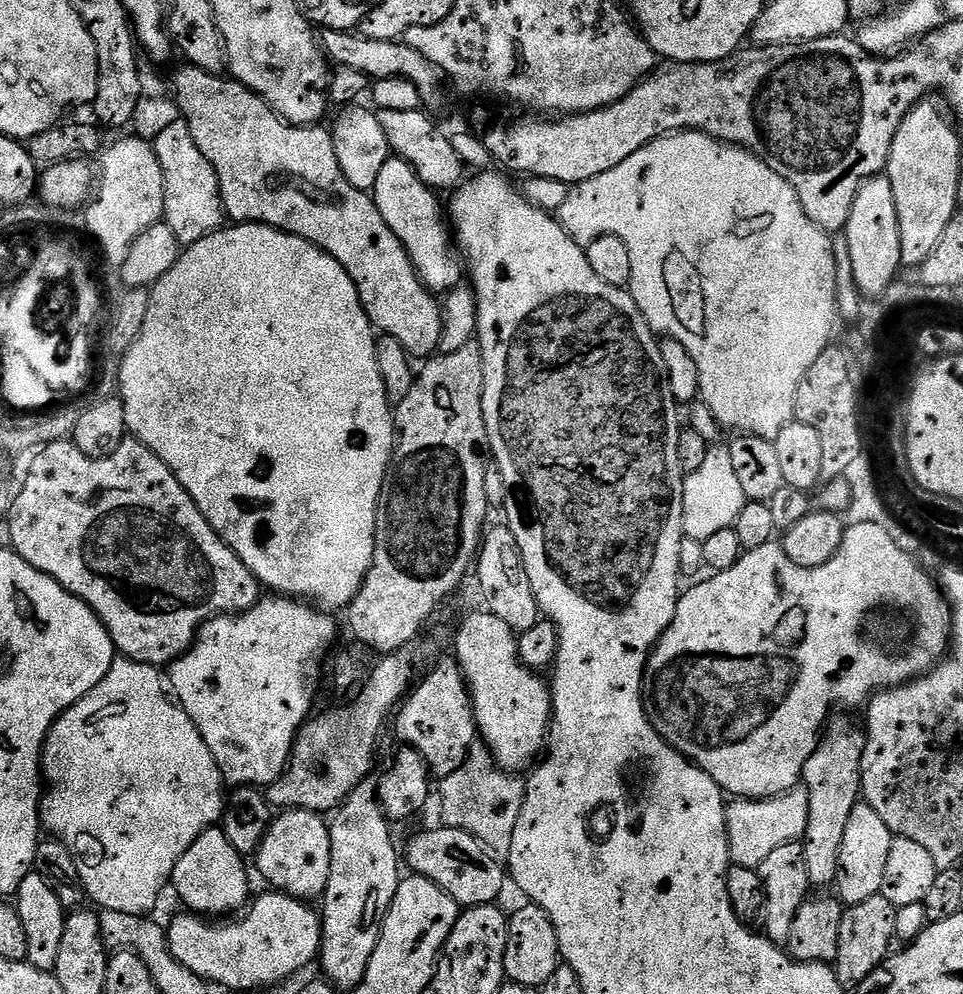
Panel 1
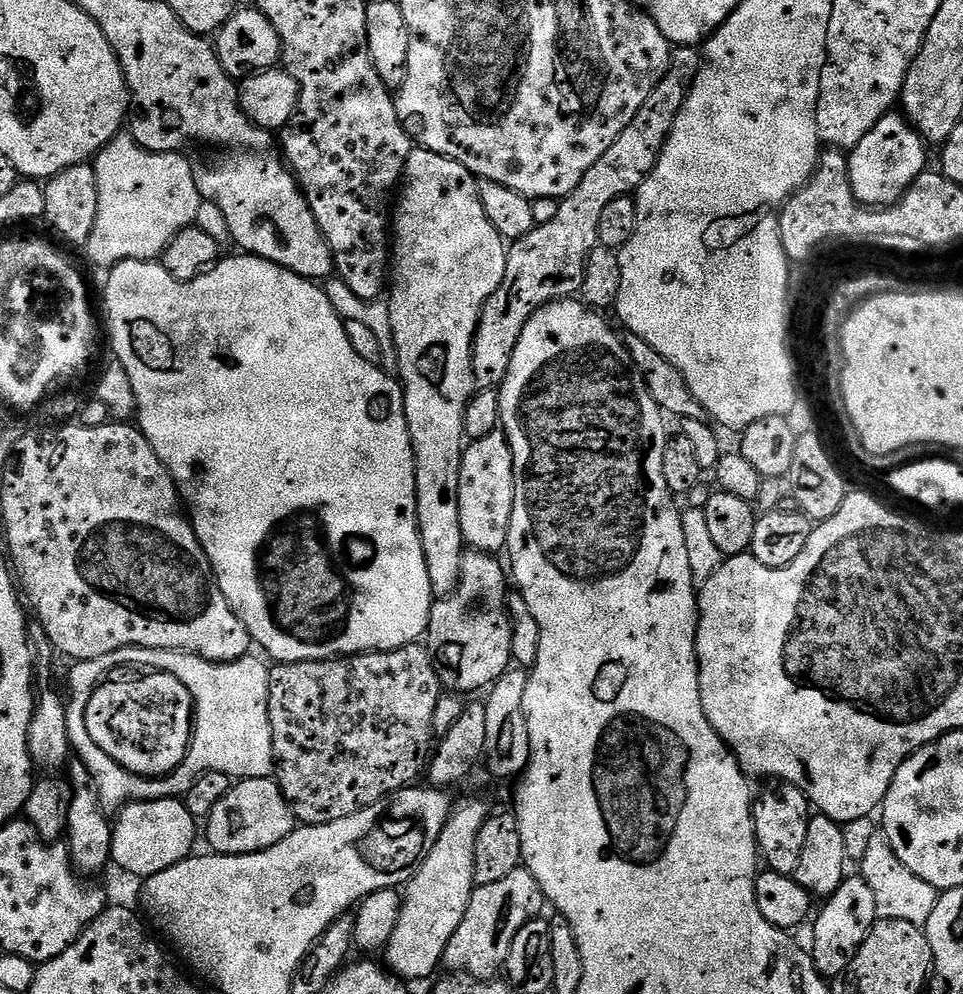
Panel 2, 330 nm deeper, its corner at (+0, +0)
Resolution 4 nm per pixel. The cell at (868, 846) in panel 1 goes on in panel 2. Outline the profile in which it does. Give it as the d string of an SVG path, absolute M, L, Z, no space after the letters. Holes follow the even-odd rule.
M853 874L840 883L838 890L834 890L834 894L827 897L825 904L828 905L820 913L815 913L816 925L812 928L810 955L821 976L840 978L850 966L854 954L858 954L862 942L866 942L872 927L876 925L878 917L874 894L870 891L870 886L866 886L863 876Z

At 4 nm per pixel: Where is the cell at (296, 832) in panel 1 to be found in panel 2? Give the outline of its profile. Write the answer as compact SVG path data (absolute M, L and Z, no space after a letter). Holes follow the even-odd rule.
M250 778L233 783L232 789L214 806L207 816L208 844L213 853L222 856L245 856L266 850L282 838L289 836L297 827L286 798L280 792L280 785L272 778Z

